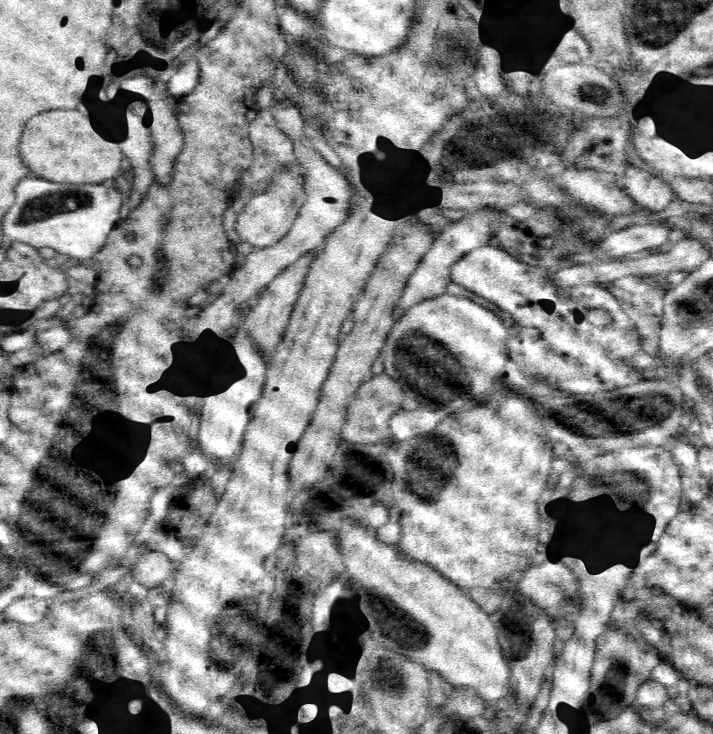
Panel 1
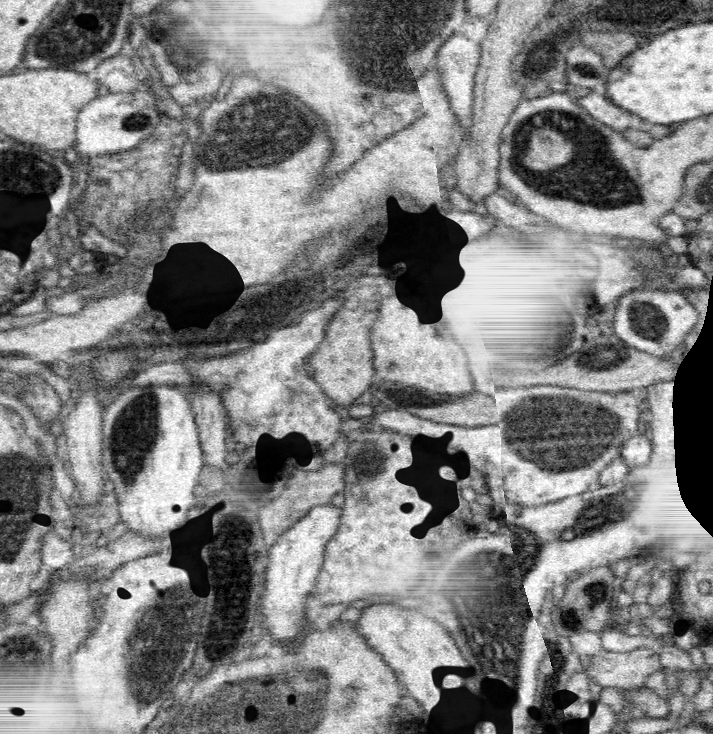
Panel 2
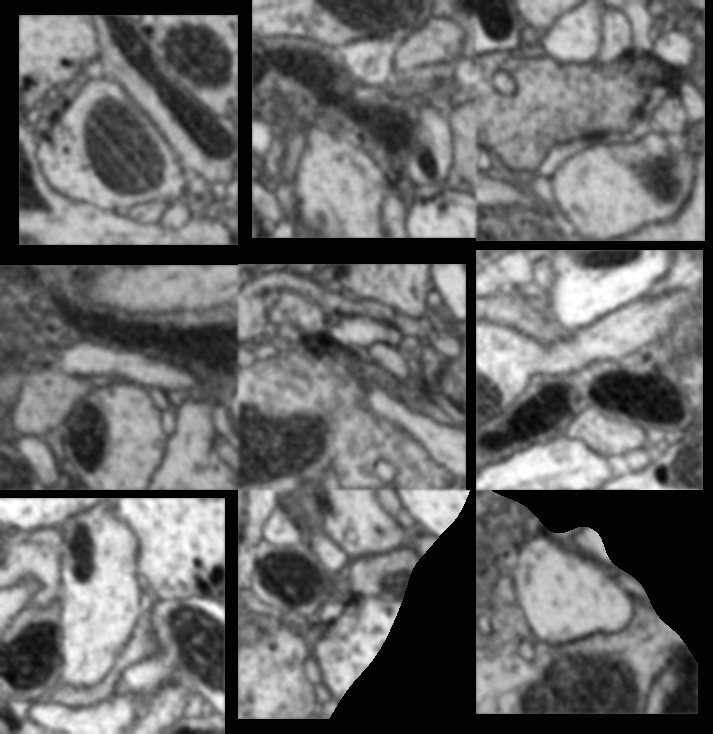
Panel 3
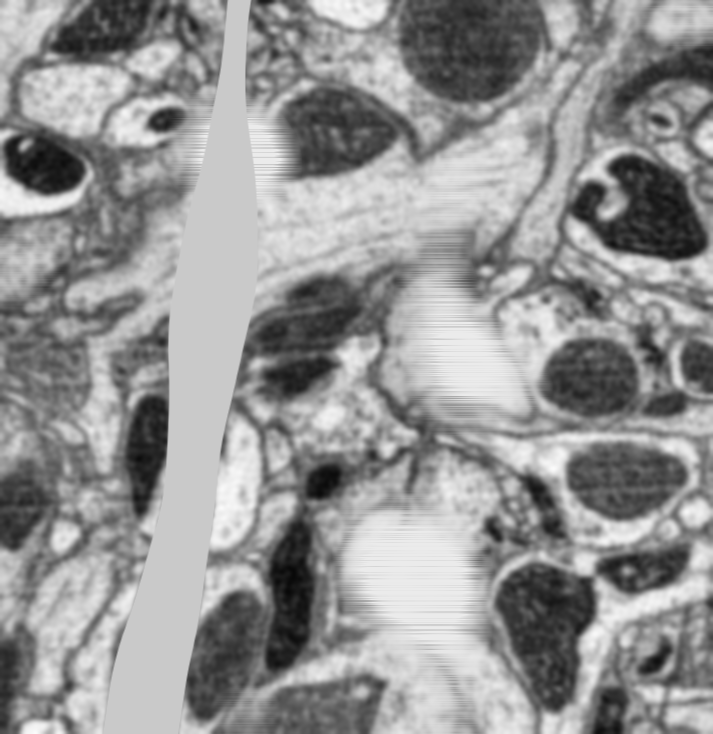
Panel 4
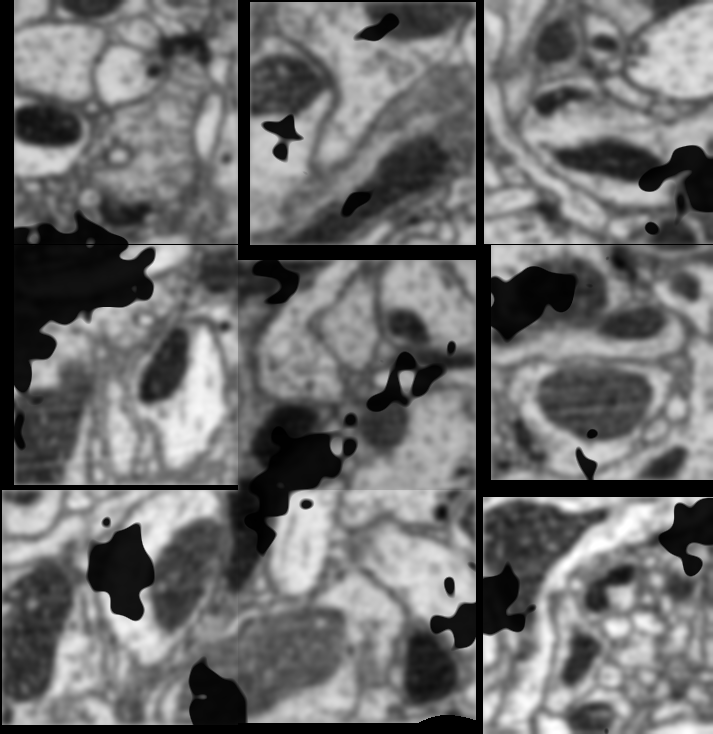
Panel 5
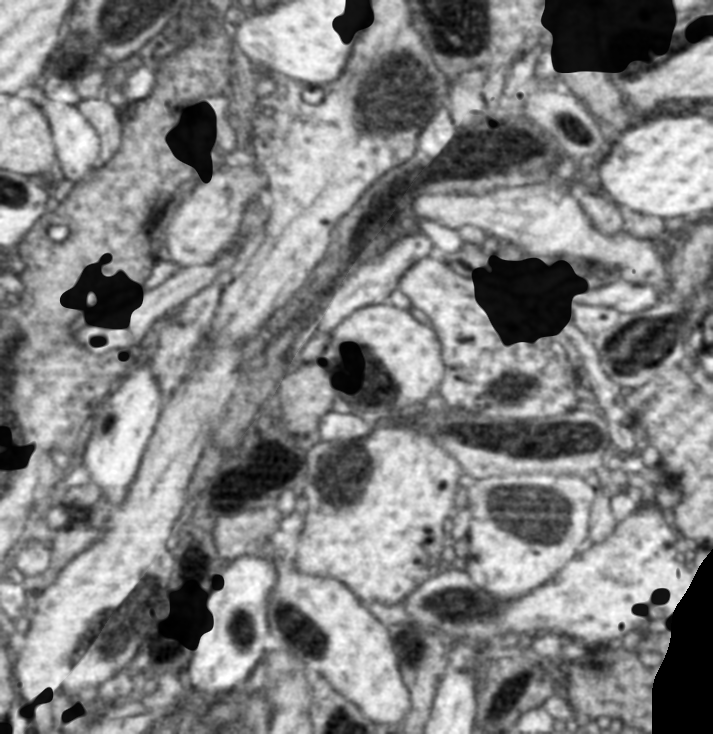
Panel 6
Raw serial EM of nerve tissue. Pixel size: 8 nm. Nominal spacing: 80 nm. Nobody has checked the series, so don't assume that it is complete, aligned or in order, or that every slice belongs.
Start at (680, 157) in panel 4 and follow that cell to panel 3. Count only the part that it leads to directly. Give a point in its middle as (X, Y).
(394, 213)

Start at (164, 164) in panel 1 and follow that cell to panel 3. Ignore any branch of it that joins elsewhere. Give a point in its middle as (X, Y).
(616, 38)

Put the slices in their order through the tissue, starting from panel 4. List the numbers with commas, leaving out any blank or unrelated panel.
4, 2, 5, 3, 6, 1

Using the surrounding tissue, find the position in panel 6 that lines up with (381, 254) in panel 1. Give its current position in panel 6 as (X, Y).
(301, 284)

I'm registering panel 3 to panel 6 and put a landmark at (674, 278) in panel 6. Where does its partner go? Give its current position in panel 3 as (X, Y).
(366, 556)

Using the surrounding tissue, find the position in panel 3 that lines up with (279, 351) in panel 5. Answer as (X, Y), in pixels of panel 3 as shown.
(695, 342)

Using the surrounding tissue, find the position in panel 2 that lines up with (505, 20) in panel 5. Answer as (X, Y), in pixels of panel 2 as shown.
(479, 41)

